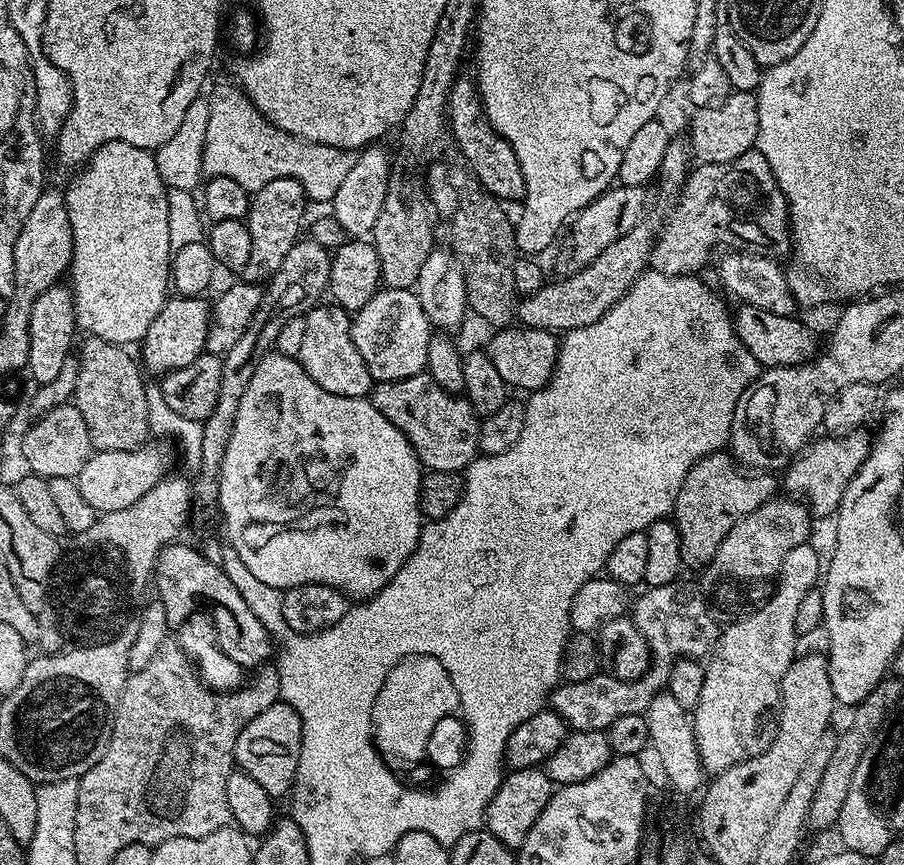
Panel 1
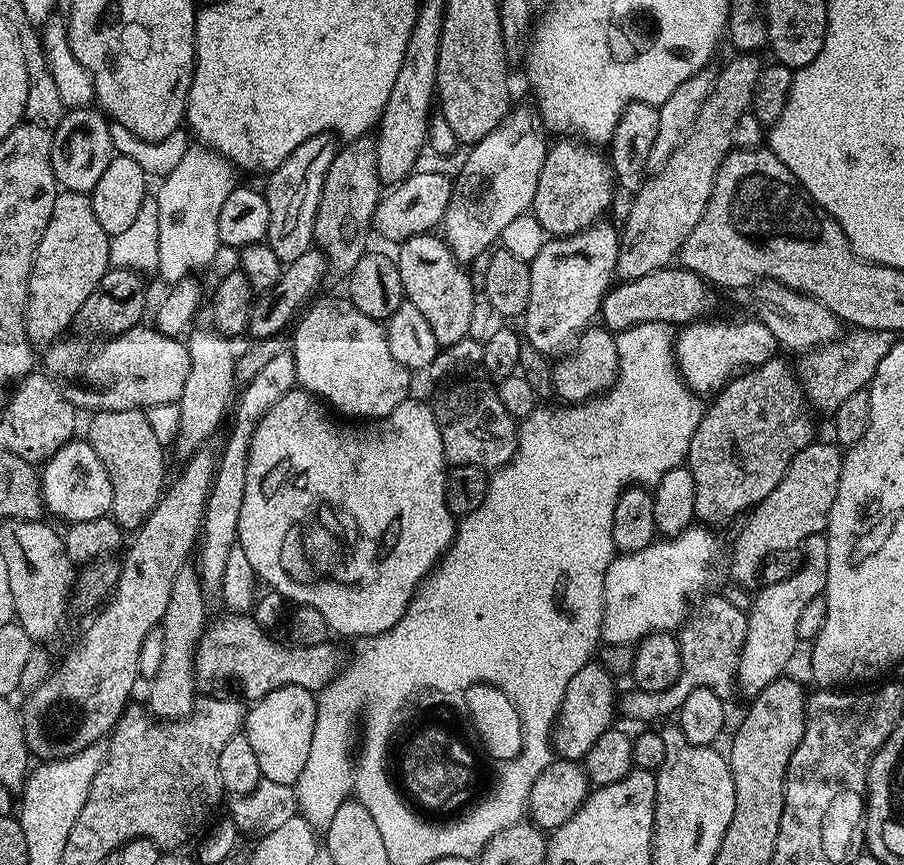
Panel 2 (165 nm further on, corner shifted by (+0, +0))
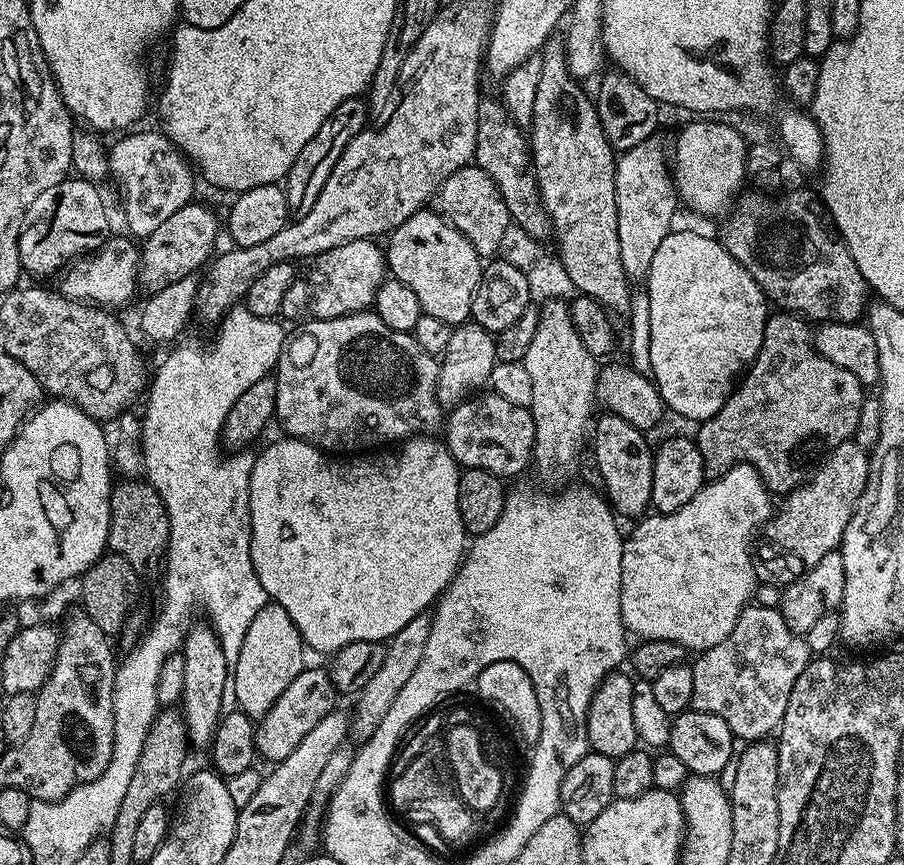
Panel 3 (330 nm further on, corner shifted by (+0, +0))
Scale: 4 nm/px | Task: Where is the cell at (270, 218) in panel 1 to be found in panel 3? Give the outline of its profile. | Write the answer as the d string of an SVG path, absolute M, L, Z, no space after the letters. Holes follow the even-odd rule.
M355 96L342 102L342 106L338 106L334 114L326 118L326 122L322 122L322 130L318 130L318 134L314 134L314 138L310 138L310 142L302 146L294 166L290 166L288 175L282 184L288 199L288 210L293 217L310 214L310 206L318 202L318 194L322 194L322 186L326 186L326 178L330 178L338 158L342 158L346 146L359 132L364 131L369 120L367 99Z

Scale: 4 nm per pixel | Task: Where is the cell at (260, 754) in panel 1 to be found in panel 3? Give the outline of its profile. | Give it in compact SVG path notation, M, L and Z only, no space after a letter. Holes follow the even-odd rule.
M305 667L286 690L282 691L281 697L270 707L269 712L258 720L256 730L256 750L261 757L264 756L271 762L278 762L286 758L286 754L294 751L294 746L306 738L306 734L327 712L337 707L338 693L332 685L331 675L320 668Z

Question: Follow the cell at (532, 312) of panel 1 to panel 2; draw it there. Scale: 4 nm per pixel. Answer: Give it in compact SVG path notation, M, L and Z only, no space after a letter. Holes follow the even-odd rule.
M736 54L733 55L733 60L723 69L722 67L717 71L716 81L710 90L710 94L706 98L706 102L702 106L702 110L698 114L698 118L692 121L692 128L688 131L688 137L681 142L674 150L674 154L670 154L670 158L664 164L663 168L655 173L653 180L648 180L636 192L636 197L632 200L632 205L628 208L628 217L624 220L624 228L622 224L622 231L620 232L620 253L618 254L618 262L616 263L616 276L621 281L633 280L634 278L642 278L646 274L654 274L654 270L659 268L669 267L679 257L680 248L686 242L686 238L690 238L690 234L694 230L694 226L698 226L698 218L702 218L702 214L706 210L706 202L710 202L710 194L714 190L714 182L718 178L718 170L724 165L724 160L728 157L728 153L733 151L734 145L732 143L732 131L734 126L738 126L738 120L742 118L742 114L749 111L753 107L756 99L756 87L762 71L761 57L756 54Z

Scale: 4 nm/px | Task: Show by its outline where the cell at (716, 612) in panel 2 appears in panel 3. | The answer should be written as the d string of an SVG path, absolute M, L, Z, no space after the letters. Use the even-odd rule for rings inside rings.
M749 606L742 610L738 622L734 622L734 630L730 630L725 640L718 642L718 646L710 646L695 659L690 664L694 674L691 711L718 714L718 718L728 723L737 741L751 742L765 739L779 729L794 683L812 659L812 653L807 639L790 630L779 609Z

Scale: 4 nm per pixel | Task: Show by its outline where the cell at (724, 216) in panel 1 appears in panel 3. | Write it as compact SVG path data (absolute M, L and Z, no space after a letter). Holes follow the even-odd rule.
M759 190L745 191L723 217L724 229L718 232L719 239L777 309L803 314L812 322L857 323L870 304L870 289L862 270L858 270L850 250L822 211L821 201L814 196L812 200L808 192L787 192L775 196Z

